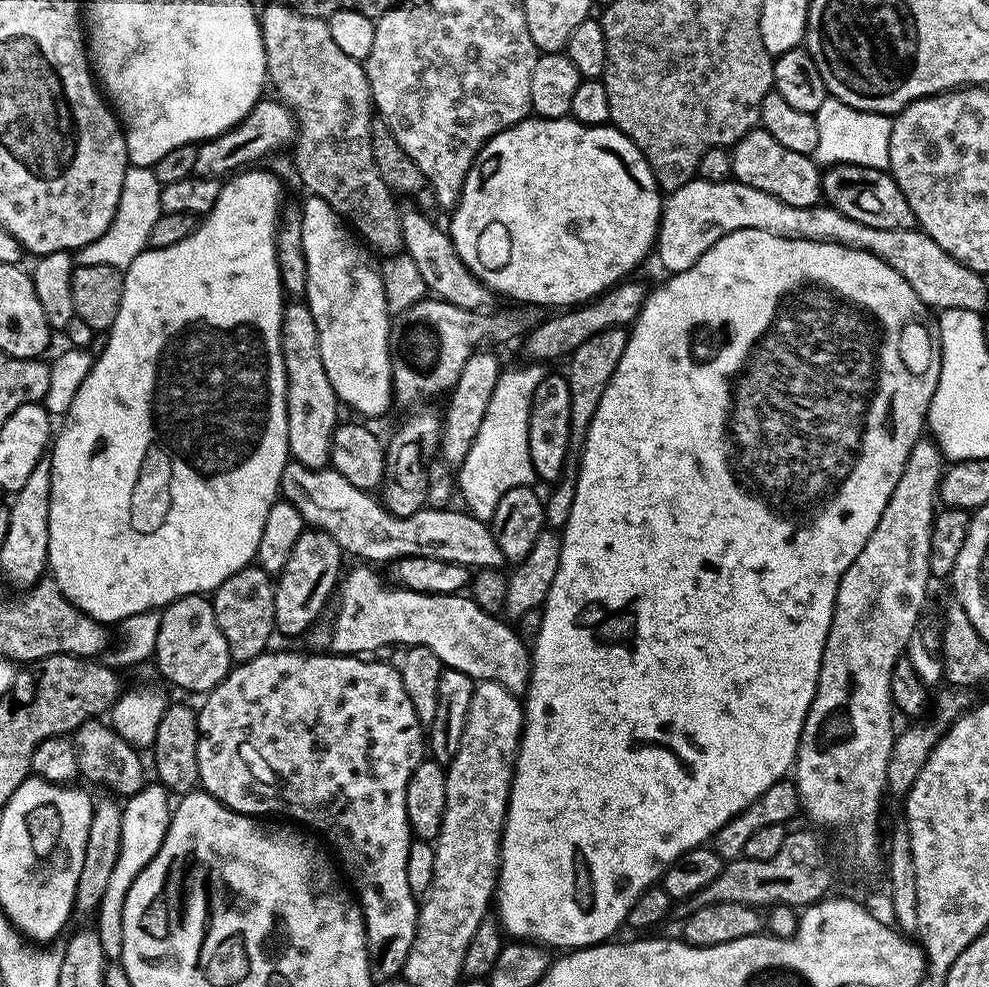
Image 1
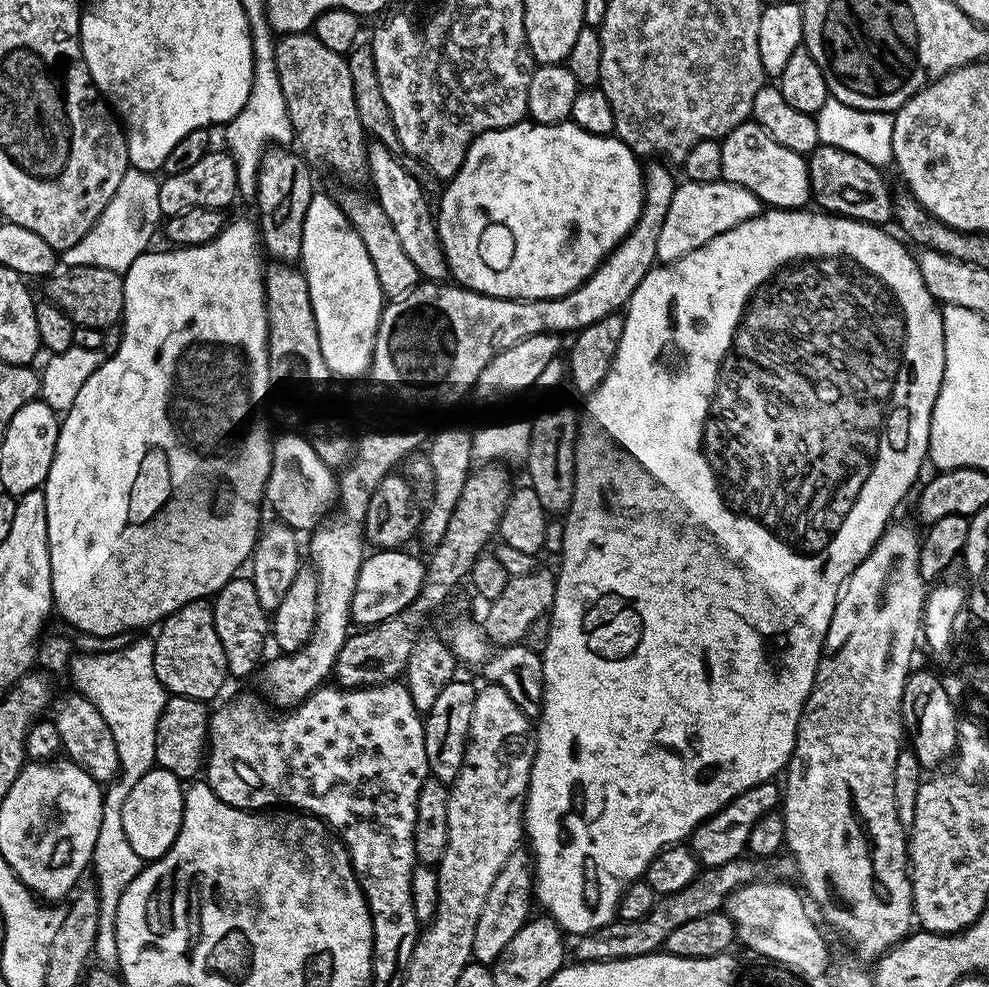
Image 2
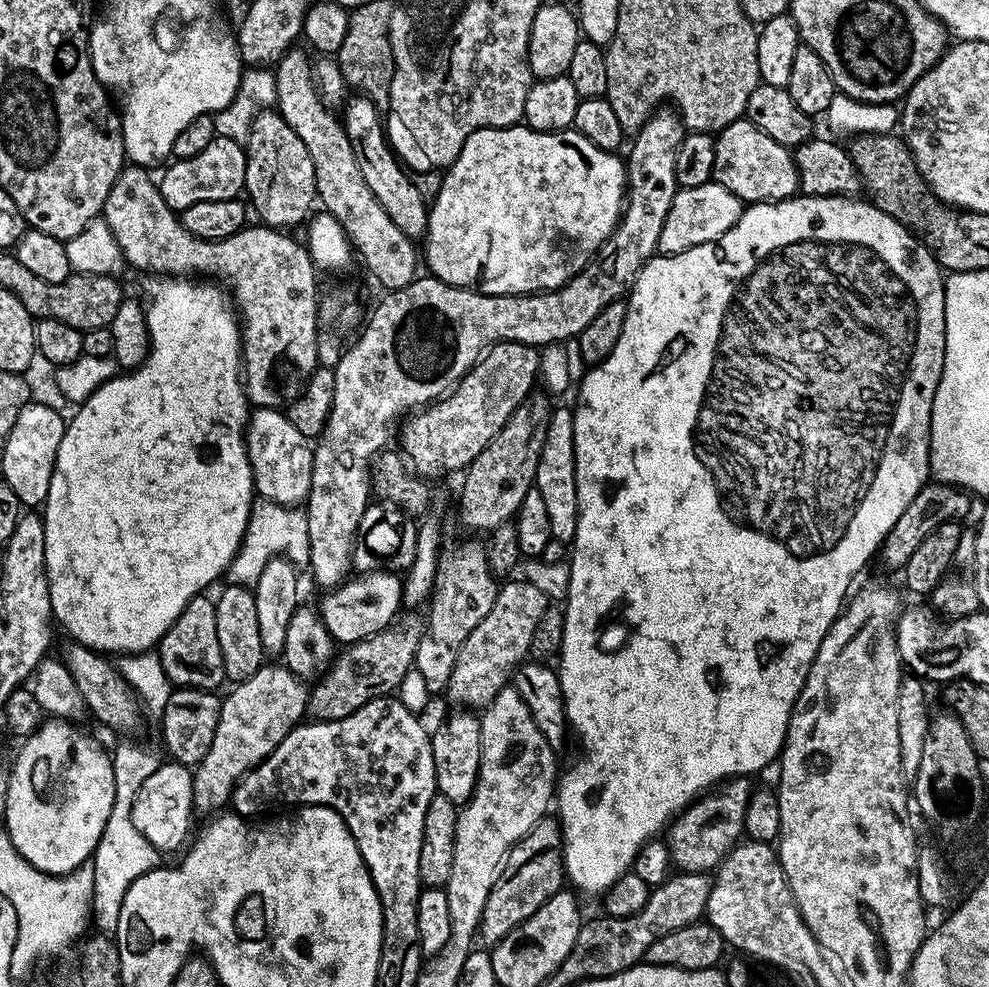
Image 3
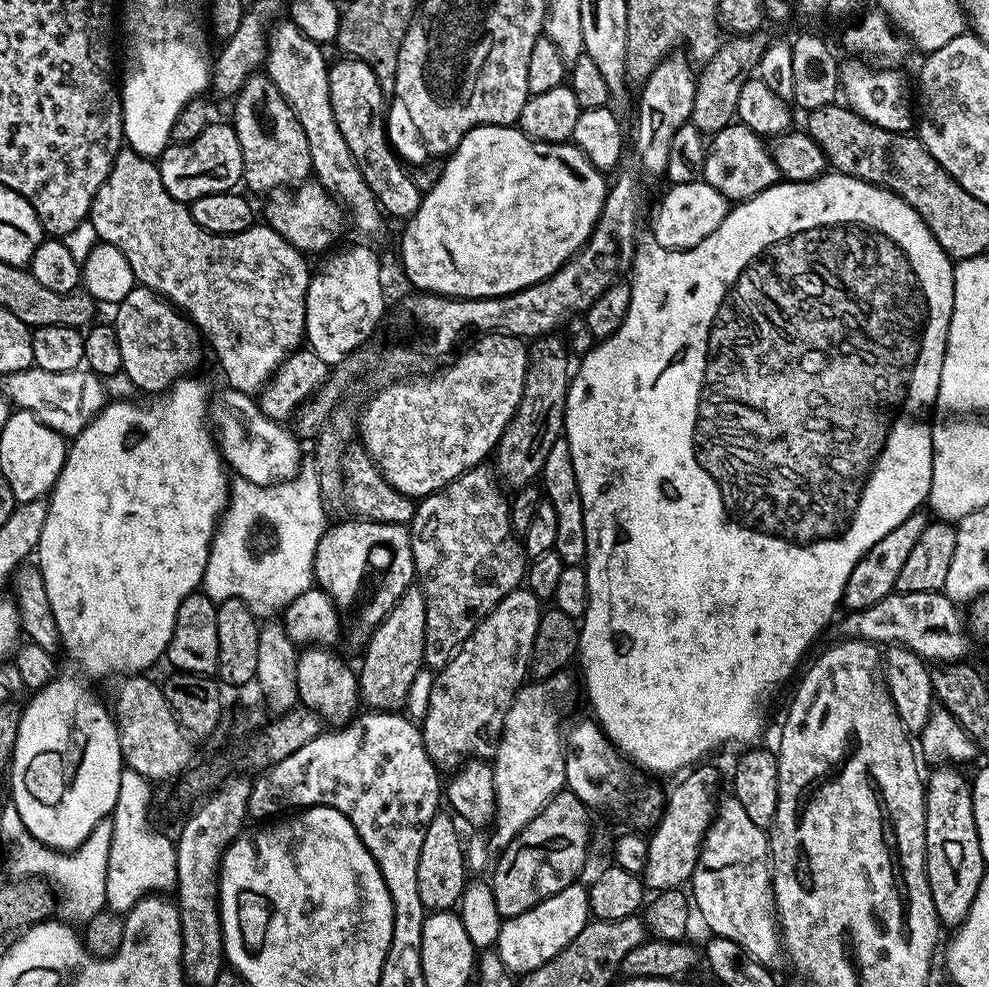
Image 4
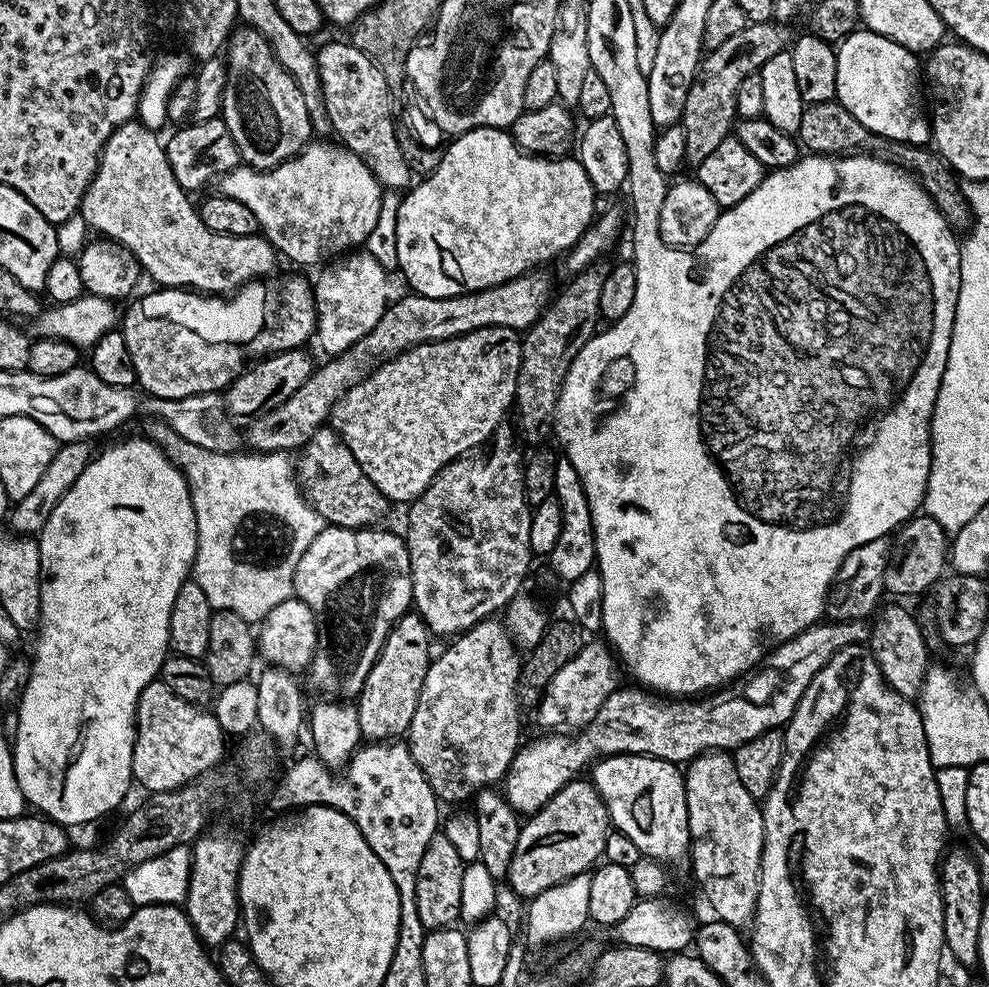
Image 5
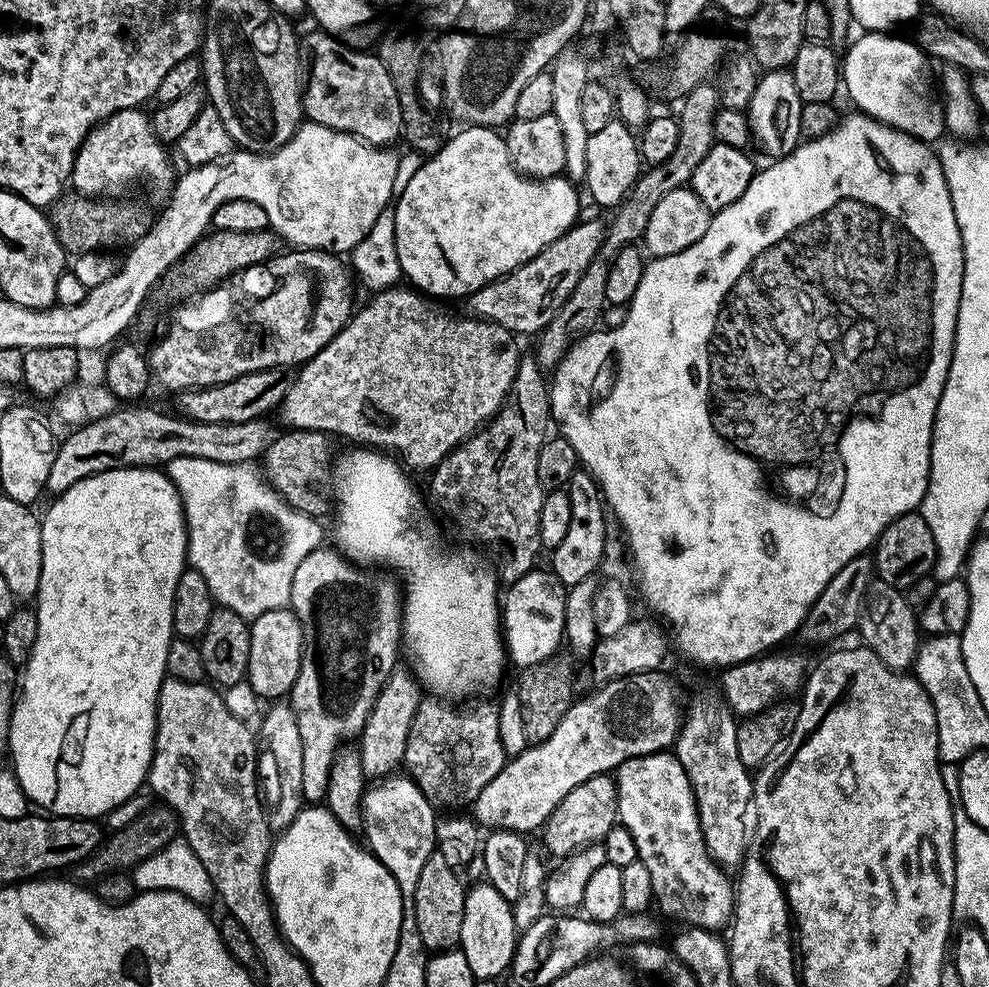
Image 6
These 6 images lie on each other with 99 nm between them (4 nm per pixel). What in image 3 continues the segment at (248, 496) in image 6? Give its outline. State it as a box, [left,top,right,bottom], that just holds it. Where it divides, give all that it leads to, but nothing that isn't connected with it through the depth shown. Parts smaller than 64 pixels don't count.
[226,499,309,585]

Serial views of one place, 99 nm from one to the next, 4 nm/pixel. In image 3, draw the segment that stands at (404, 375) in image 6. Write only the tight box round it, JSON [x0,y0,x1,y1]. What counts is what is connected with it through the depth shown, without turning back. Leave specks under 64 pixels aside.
[398,340,540,478]

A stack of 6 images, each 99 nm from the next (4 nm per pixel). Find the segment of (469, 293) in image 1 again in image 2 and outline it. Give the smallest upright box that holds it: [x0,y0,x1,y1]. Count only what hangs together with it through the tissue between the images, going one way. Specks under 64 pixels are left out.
[368,142,450,282]

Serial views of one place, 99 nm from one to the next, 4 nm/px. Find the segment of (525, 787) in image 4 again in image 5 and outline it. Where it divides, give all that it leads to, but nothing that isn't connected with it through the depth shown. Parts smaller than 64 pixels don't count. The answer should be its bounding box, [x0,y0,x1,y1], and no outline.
[538,639,621,730]

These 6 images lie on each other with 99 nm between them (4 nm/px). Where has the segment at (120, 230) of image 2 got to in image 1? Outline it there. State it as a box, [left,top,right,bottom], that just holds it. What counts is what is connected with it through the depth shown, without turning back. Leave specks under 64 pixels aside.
[75,164,162,270]

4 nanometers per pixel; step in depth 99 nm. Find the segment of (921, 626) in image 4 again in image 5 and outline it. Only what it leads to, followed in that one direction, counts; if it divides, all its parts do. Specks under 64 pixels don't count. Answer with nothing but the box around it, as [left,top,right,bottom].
[502,620,870,814]

